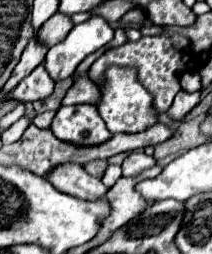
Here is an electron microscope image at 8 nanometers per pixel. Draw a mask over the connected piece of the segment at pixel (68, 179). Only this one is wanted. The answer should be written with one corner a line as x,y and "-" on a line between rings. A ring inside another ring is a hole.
62,164
54,168
54,172
46,176
46,180
56,190
62,190
64,194
70,194
82,200
96,200
106,194
106,186
102,184
102,180
90,176
80,164

